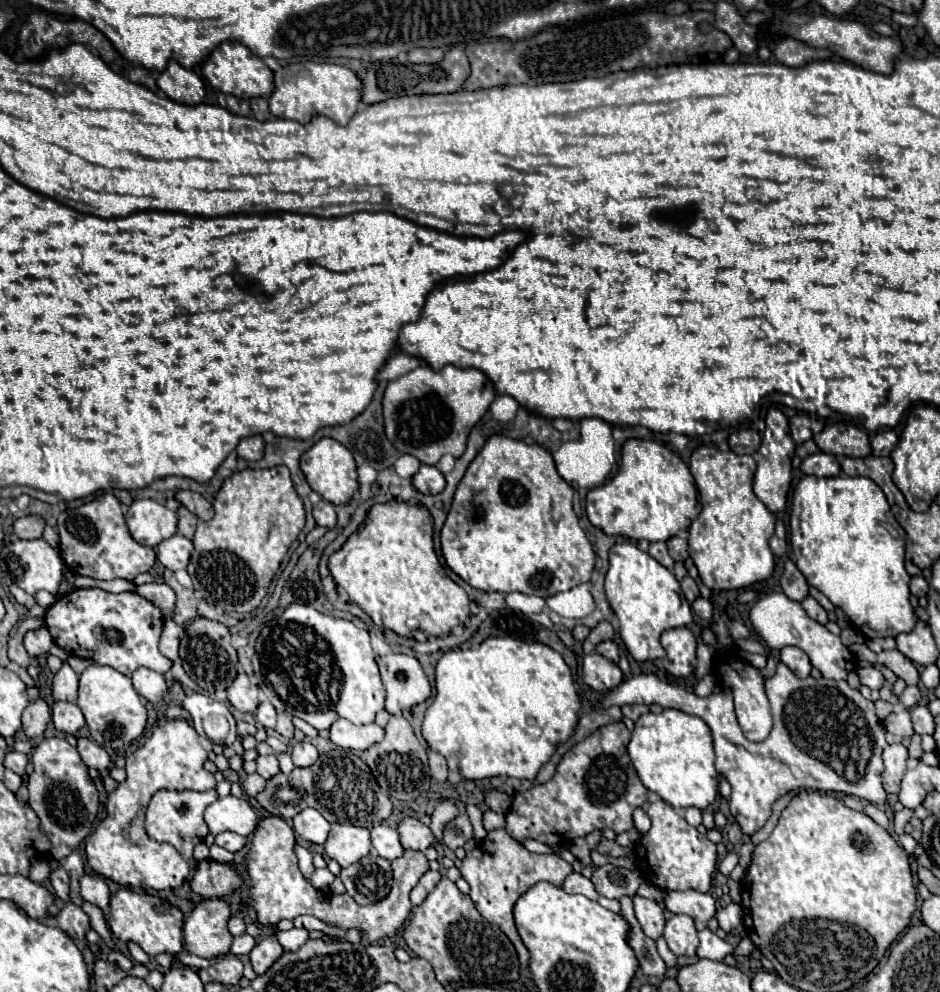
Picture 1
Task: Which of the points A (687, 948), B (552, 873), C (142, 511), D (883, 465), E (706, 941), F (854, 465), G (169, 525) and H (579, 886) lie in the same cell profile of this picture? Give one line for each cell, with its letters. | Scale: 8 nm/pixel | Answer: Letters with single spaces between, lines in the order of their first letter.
A
B
C G
D F
E
H

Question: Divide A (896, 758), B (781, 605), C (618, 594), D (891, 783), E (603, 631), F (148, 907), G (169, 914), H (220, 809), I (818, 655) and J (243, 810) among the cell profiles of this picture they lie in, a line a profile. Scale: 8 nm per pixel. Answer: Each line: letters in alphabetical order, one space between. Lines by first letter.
A D
B I
C
E
F G
H J

